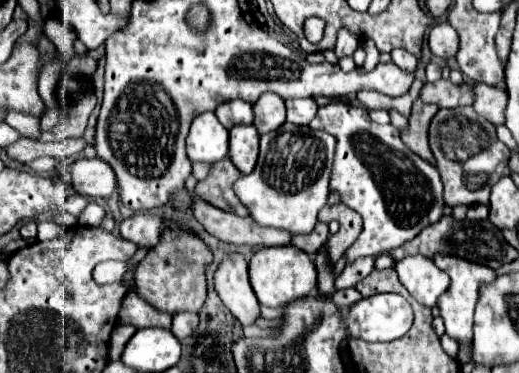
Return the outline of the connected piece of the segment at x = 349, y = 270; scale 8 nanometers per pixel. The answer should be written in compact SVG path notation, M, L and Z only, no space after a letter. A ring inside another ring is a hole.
M359 257L351 263L345 265L343 273L335 279L335 287L337 289L347 289L347 287L355 287L363 277L367 277L375 267L375 257Z

